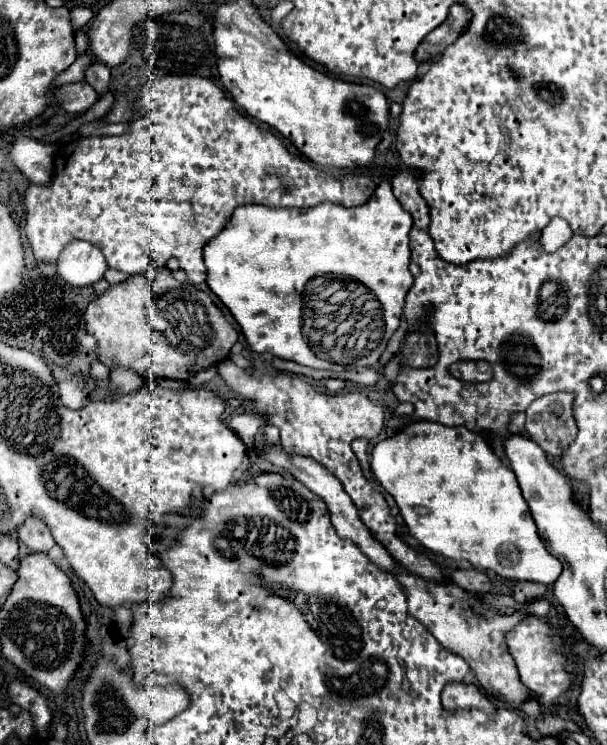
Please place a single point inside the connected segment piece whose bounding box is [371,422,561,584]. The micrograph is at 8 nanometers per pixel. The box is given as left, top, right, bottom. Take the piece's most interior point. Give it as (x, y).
(458, 499)

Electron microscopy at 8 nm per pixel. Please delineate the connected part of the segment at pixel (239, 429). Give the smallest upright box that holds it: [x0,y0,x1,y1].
[231,414,267,446]

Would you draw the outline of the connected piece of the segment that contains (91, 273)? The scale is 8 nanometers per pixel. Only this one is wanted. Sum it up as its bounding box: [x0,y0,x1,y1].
[55,240,109,286]

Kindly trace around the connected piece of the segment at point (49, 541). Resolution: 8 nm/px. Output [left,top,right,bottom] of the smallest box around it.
[17,516,55,552]

